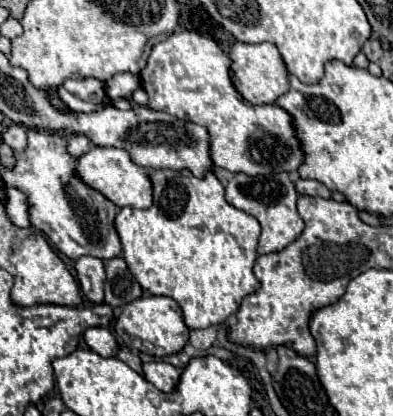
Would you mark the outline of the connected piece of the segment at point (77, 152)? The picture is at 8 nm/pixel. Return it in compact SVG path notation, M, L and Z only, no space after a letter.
M68 136L68 152L78 158L82 156L84 152L88 152L92 146L92 142L88 138L82 138L82 136Z

